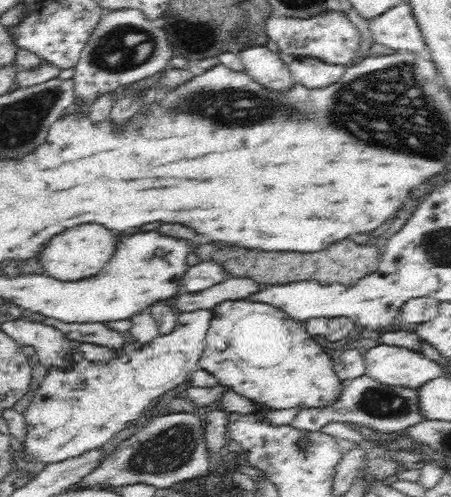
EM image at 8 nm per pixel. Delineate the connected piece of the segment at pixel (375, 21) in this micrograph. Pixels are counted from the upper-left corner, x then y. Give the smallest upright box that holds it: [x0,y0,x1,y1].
[367,2,426,54]

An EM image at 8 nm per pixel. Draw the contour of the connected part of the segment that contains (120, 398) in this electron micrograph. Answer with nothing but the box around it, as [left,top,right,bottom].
[20,310,211,464]

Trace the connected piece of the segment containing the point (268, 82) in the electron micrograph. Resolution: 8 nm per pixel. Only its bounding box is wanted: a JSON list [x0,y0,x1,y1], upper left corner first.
[238,46,294,88]

